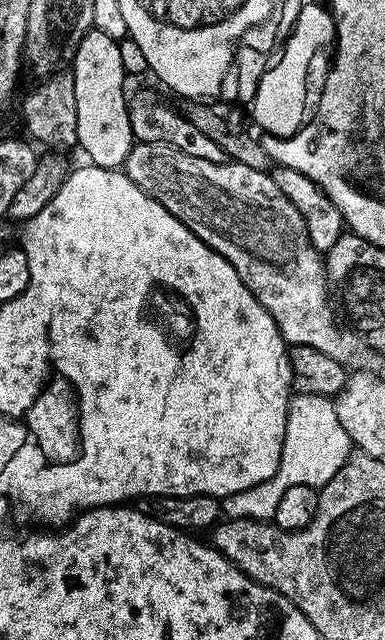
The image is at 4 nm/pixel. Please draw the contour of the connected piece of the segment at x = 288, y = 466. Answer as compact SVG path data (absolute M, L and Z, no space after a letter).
M294 393L289 399L283 452L275 476L271 480L263 480L263 484L255 488L247 488L224 499L224 517L254 518L256 522L273 520L286 491L295 485L309 485L316 488L326 486L331 476L335 476L335 472L343 468L343 464L350 456L351 443L343 424L339 424L334 399L314 394Z

